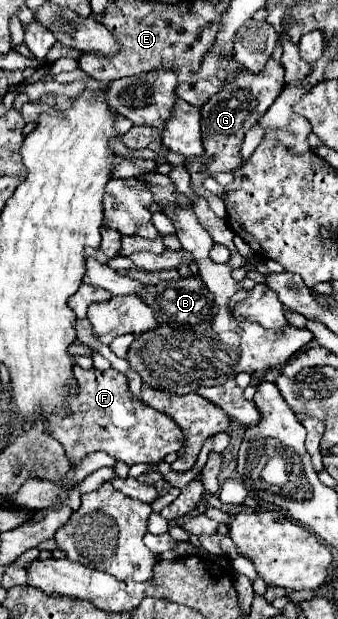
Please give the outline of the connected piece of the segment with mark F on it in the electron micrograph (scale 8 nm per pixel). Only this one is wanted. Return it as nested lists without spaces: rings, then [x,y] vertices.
[[[75,365],[73,377],[79,389],[75,391],[79,411],[71,411],[65,417],[51,415],[47,419],[47,431],[63,445],[65,457],[71,465],[77,465],[81,459],[95,451],[105,451],[129,467],[137,463],[157,463],[183,446],[181,427],[169,415],[159,413],[157,409],[145,405],[141,399],[133,397],[123,373],[115,369],[85,371]]]

